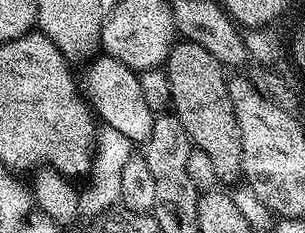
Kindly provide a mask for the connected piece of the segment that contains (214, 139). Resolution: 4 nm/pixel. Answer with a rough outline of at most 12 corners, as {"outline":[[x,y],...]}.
{"outline":[[201,45],[167,58],[170,106],[219,183],[243,173],[228,72]]}

